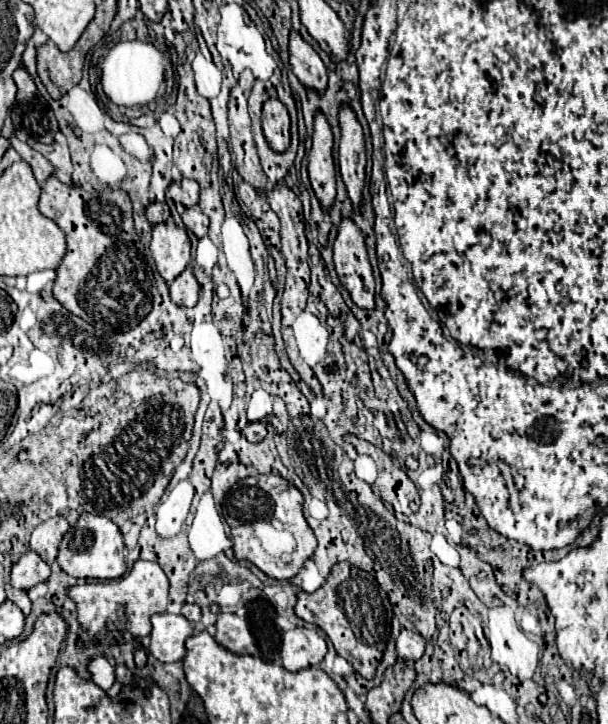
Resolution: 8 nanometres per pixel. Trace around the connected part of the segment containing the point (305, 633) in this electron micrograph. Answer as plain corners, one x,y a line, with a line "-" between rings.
295,627
282,635
280,656
287,671
317,667
327,653
325,639
305,627

